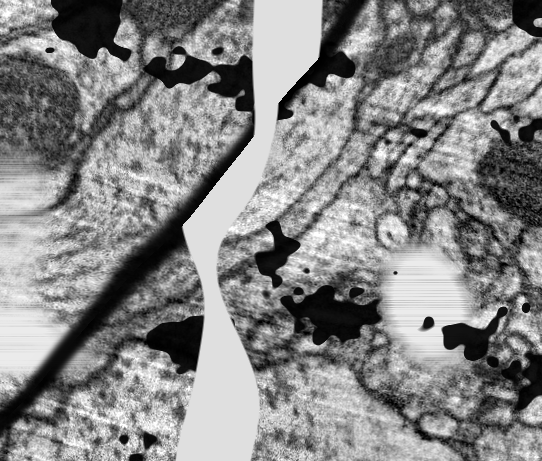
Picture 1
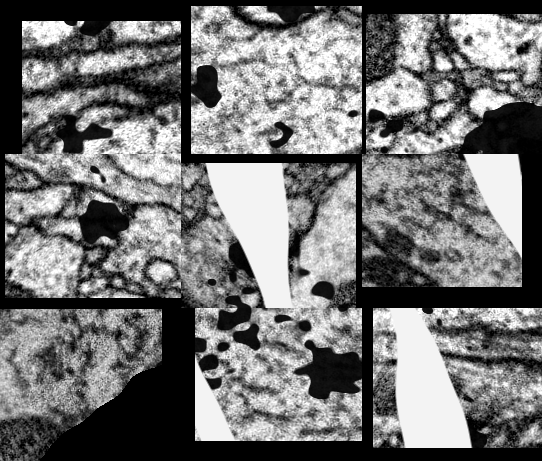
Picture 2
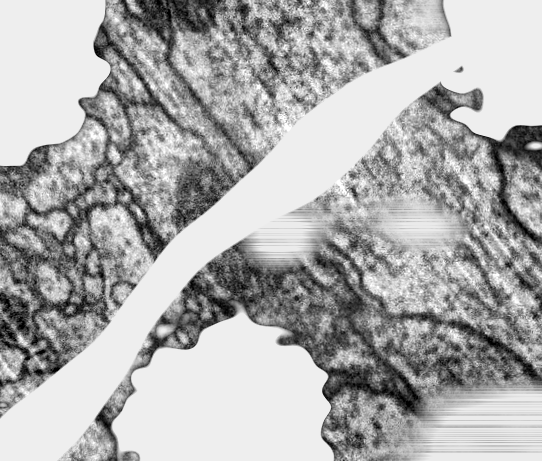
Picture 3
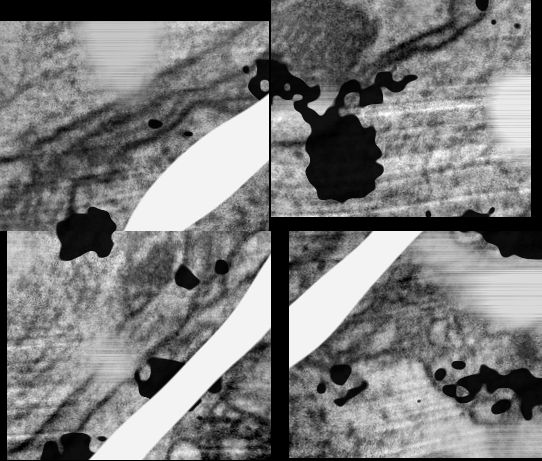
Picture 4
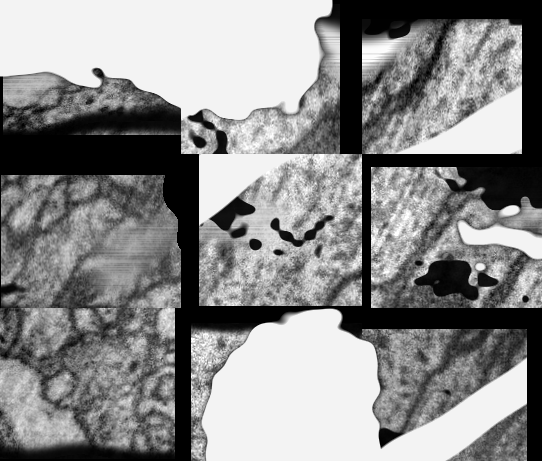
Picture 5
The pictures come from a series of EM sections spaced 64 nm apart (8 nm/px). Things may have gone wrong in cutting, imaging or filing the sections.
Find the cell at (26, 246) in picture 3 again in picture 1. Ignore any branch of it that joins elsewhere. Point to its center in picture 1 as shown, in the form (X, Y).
(513, 281)

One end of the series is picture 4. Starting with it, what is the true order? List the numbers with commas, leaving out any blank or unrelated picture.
4, 1, 2, 5, 3

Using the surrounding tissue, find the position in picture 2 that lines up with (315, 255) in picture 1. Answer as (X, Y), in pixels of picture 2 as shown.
(473, 385)

